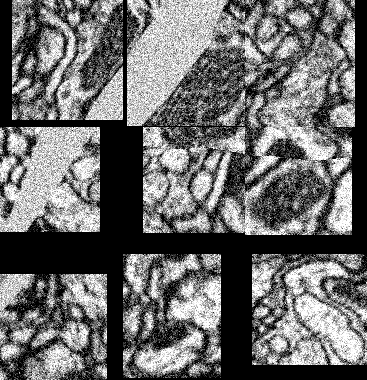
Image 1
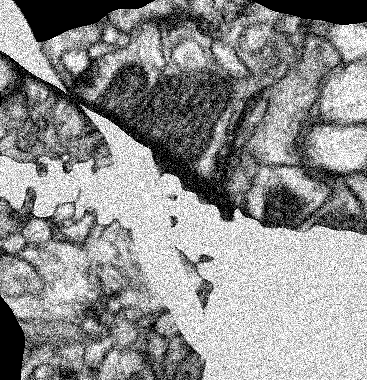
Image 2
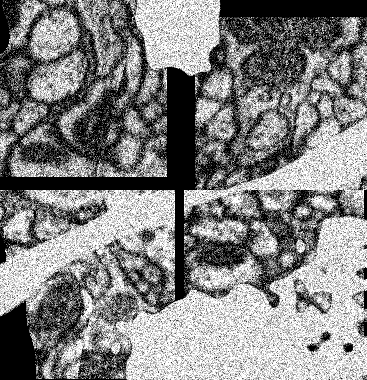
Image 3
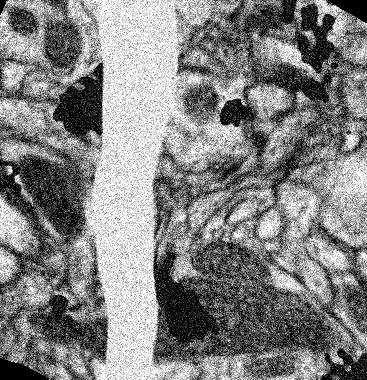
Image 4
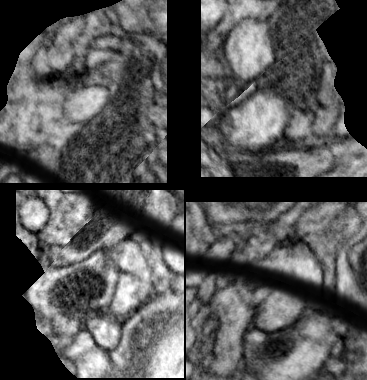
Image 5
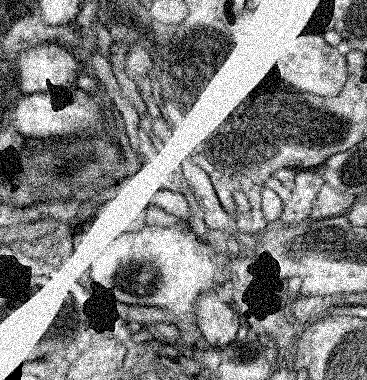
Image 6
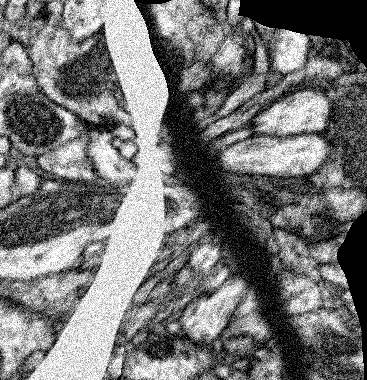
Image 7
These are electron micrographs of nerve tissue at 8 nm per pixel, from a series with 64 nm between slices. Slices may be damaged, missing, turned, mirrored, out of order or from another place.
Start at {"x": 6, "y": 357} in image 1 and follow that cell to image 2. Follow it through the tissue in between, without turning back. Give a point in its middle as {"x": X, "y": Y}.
{"x": 55, "y": 362}

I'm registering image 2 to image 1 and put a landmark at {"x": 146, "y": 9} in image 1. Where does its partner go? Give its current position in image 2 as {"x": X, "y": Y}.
{"x": 159, "y": 63}

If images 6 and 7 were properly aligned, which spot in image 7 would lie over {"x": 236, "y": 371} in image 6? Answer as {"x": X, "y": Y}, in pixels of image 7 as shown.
{"x": 177, "y": 364}

